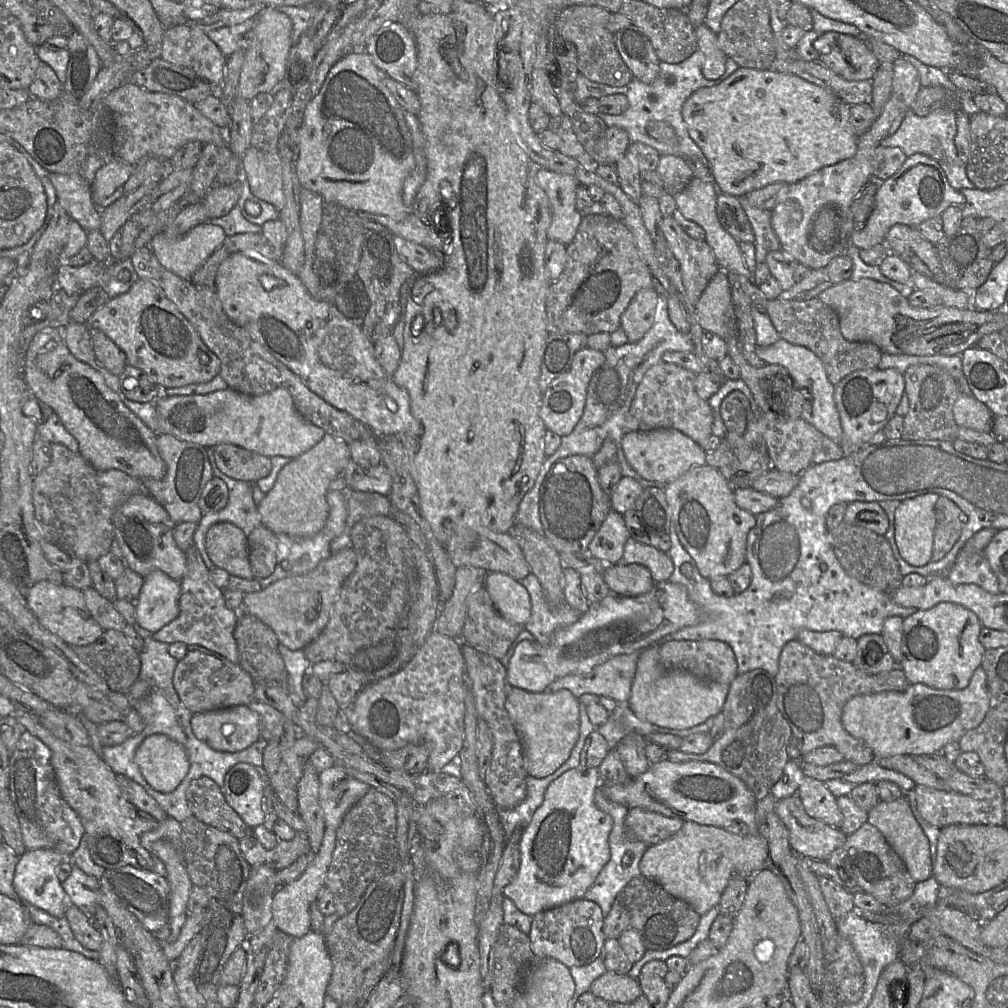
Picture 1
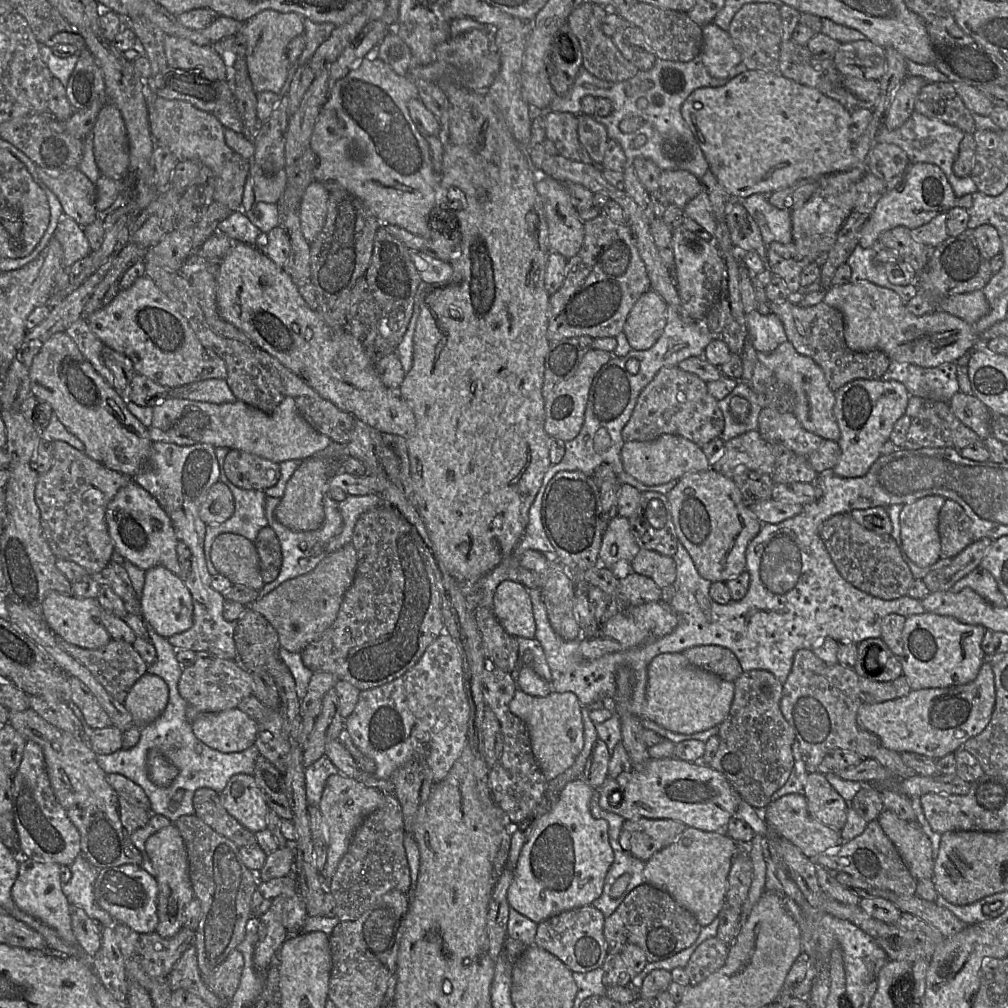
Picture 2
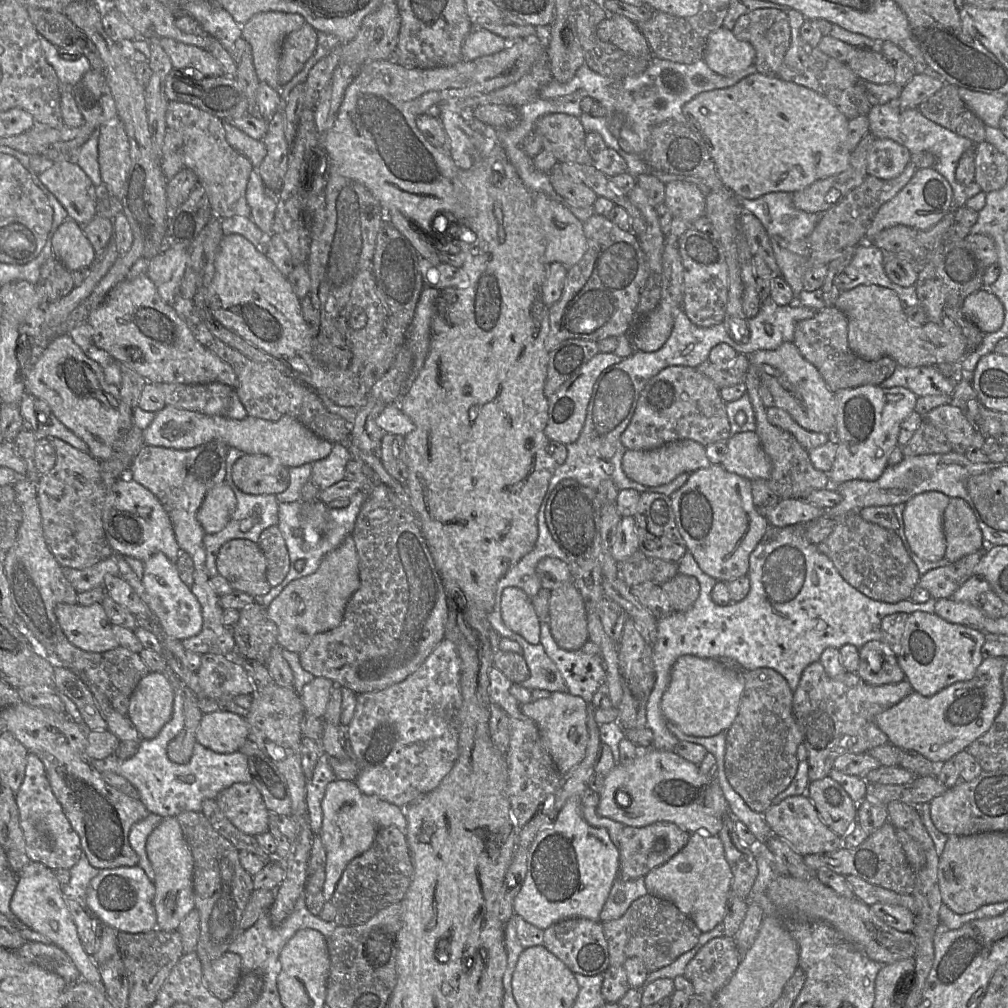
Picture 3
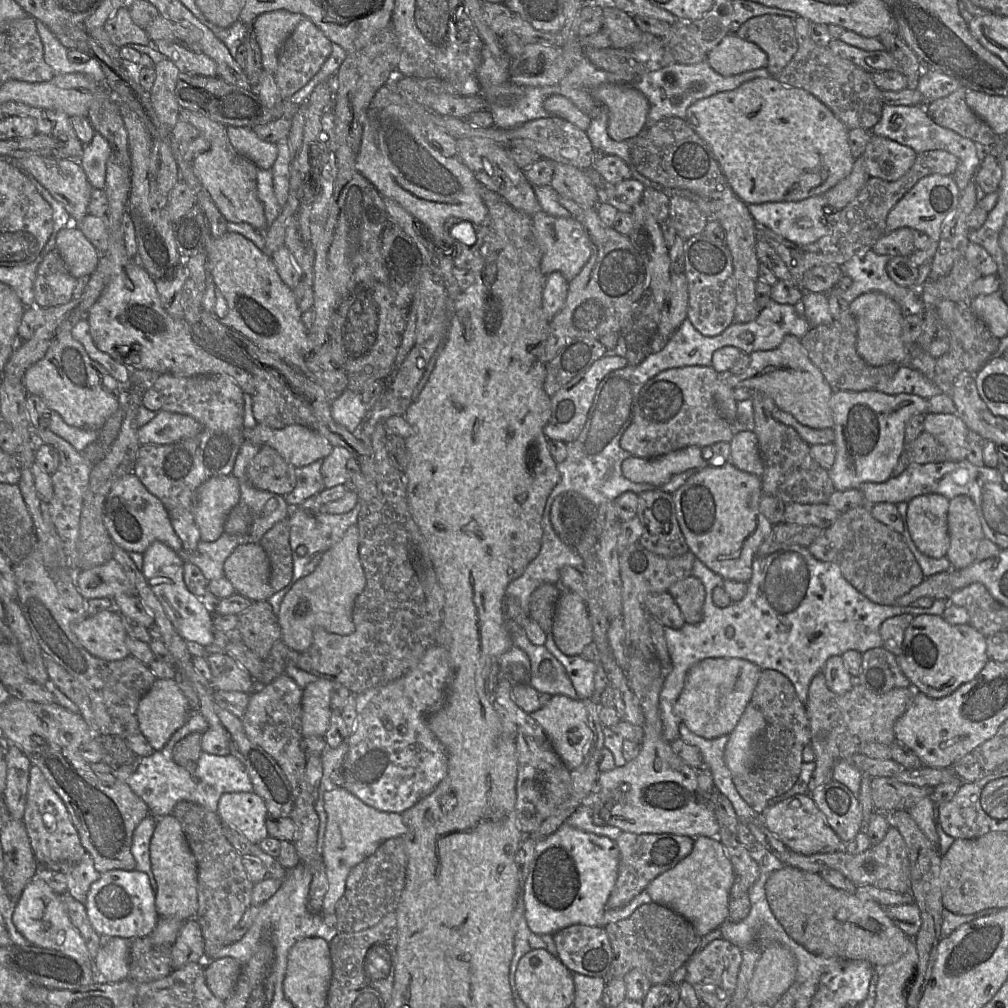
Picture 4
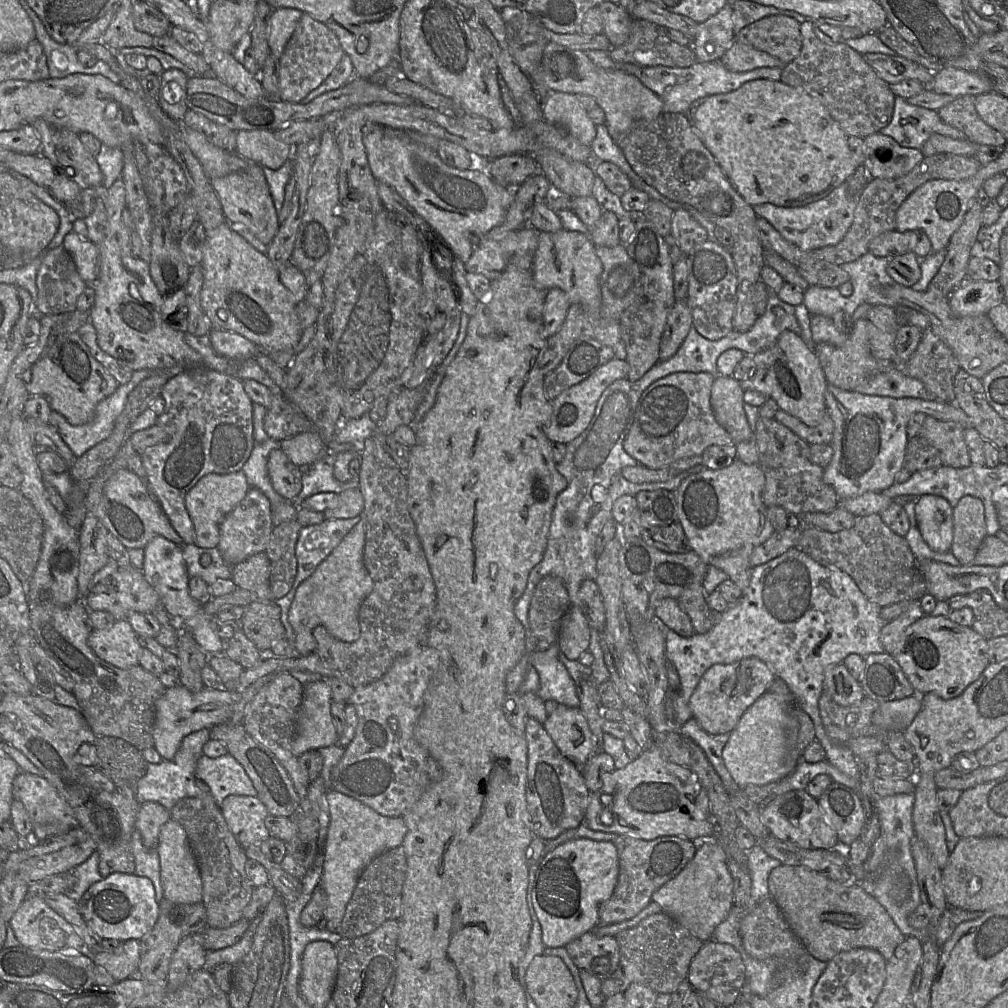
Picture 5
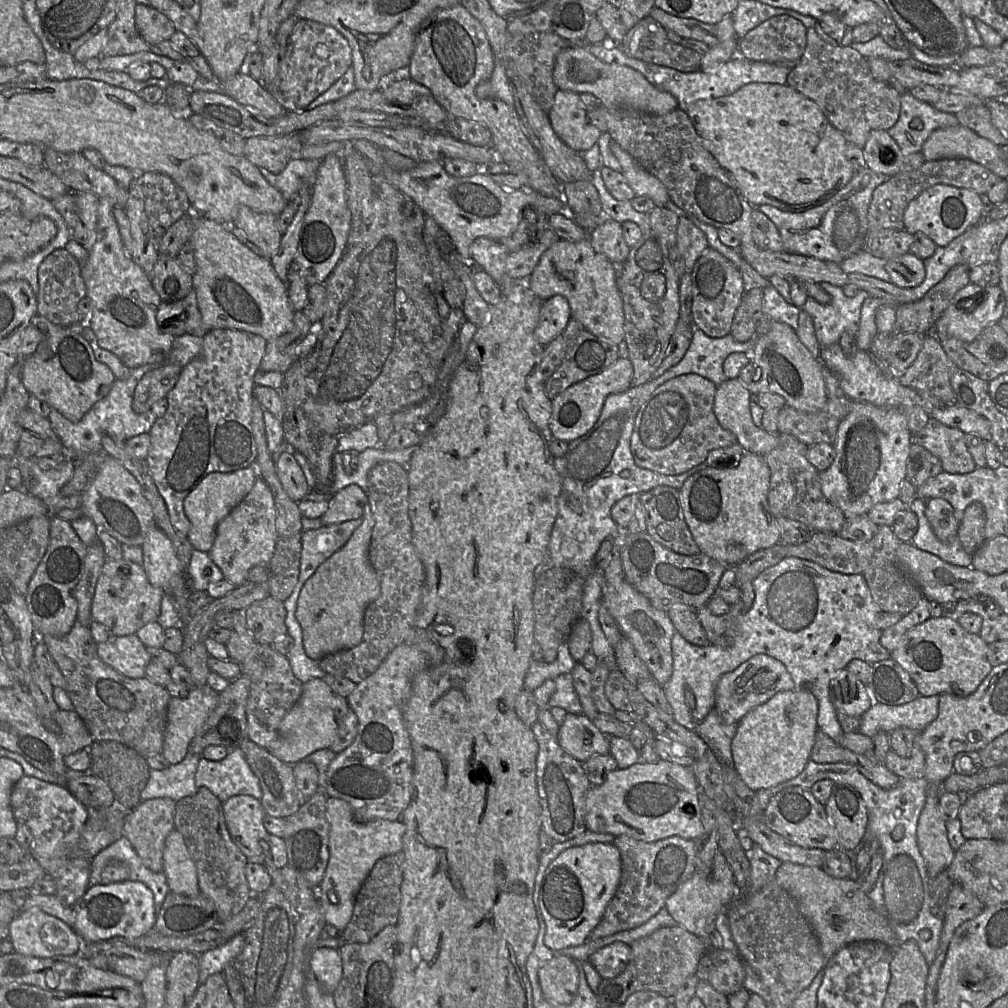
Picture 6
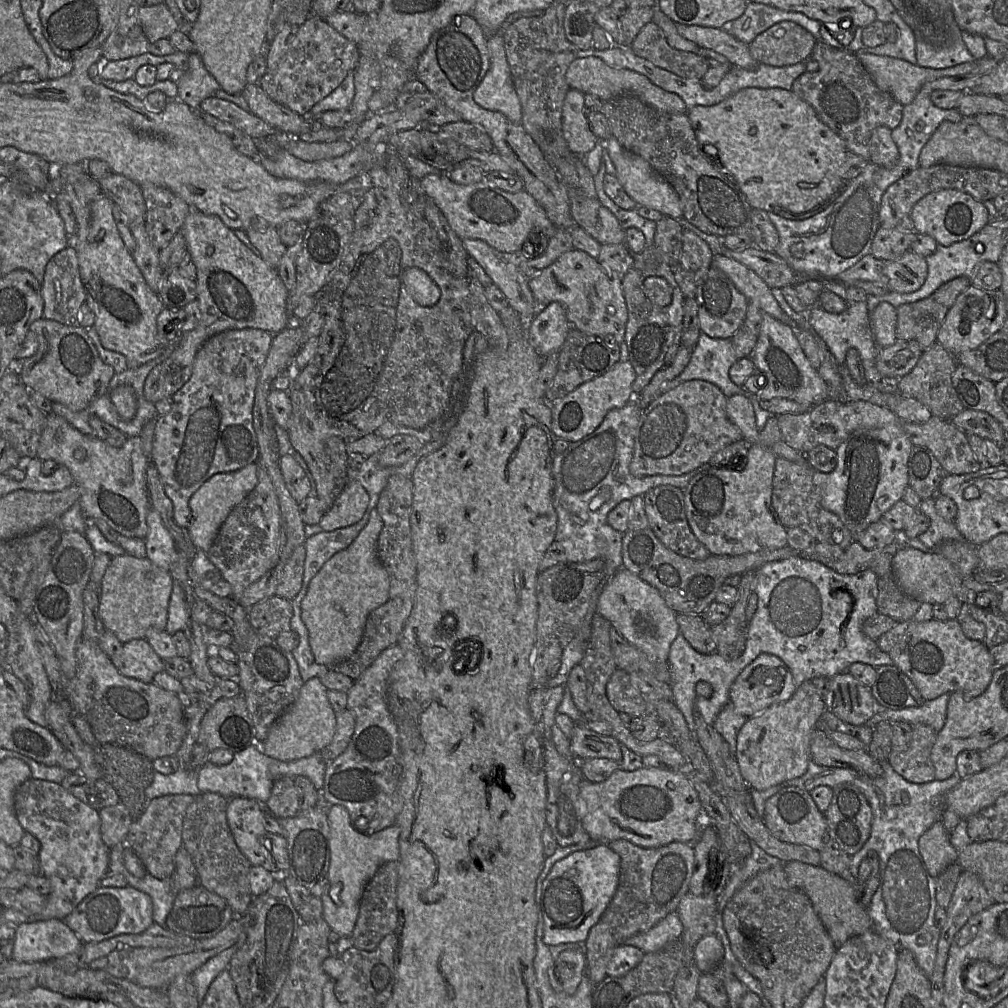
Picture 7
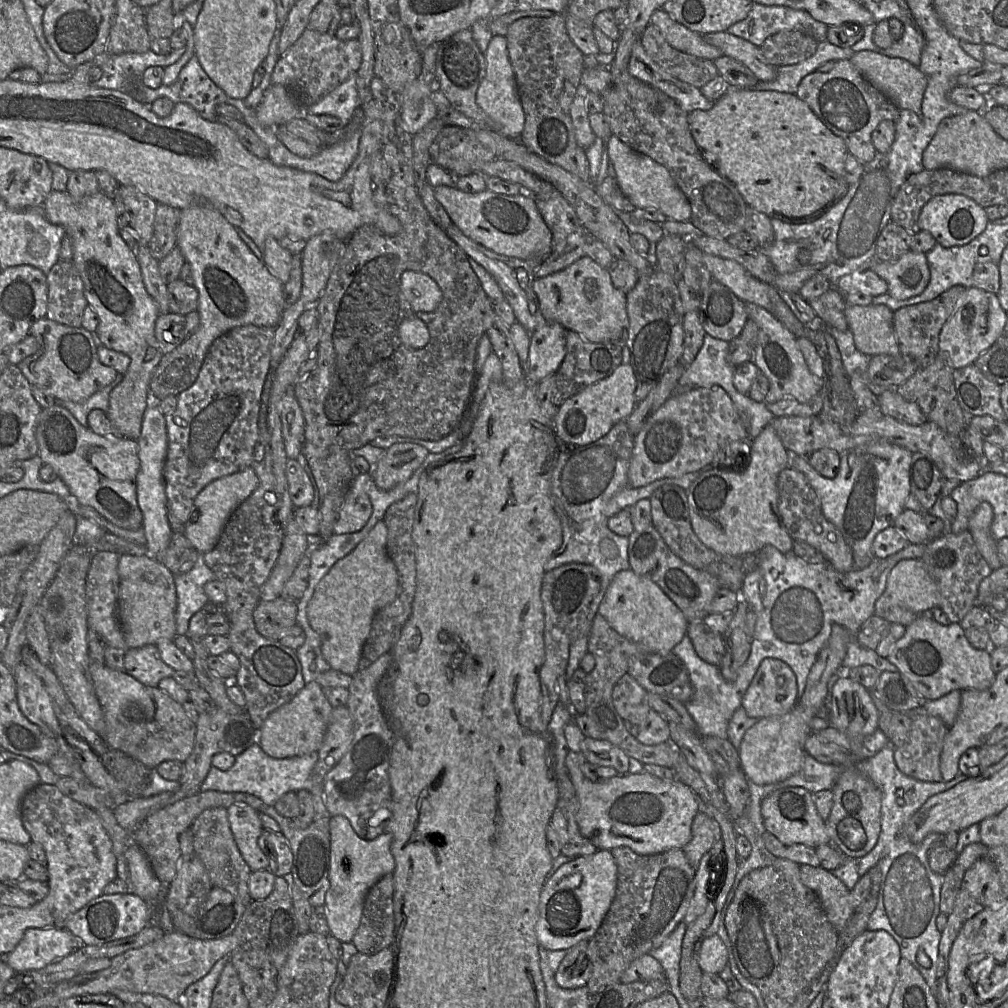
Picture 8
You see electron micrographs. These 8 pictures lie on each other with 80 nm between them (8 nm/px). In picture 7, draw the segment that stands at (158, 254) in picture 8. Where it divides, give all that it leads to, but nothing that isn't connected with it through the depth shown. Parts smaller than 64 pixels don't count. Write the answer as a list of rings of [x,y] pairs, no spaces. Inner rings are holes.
[[[152,183],[139,184],[146,203],[146,230],[152,244],[161,250],[169,244],[193,210],[171,190]]]

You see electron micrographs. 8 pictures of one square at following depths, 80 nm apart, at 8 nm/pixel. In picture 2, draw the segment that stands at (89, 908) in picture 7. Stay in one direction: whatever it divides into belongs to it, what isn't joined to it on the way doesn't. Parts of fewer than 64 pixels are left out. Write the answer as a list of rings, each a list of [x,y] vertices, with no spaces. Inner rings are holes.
[[[125,864],[101,869],[94,884],[94,894],[97,904],[108,912],[116,923],[124,924],[139,933],[156,931],[159,922],[158,884],[141,866]]]

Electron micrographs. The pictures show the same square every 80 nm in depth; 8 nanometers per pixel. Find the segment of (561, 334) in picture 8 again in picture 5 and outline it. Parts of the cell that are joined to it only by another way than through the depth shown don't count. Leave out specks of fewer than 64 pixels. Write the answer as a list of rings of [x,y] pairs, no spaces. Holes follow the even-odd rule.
[[[552,288],[546,292],[542,315],[543,338],[548,339],[560,329],[570,304],[567,294],[561,289]]]

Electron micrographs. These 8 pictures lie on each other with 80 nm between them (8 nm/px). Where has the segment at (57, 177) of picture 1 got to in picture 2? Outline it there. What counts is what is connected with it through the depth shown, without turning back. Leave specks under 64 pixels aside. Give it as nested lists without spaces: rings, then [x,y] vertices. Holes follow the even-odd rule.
[[[37,166],[37,172],[41,181],[58,198],[64,214],[78,225],[84,228],[99,217],[96,185],[78,167],[48,170]]]

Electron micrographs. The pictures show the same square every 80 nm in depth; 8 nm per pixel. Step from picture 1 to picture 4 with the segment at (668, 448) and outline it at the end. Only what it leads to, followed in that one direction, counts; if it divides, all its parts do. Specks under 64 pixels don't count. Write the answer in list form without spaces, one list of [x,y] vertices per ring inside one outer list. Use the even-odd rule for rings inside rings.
[[[688,446],[656,458],[631,455],[622,462],[621,469],[624,477],[632,482],[662,485],[689,469],[703,469],[707,466],[702,448]]]

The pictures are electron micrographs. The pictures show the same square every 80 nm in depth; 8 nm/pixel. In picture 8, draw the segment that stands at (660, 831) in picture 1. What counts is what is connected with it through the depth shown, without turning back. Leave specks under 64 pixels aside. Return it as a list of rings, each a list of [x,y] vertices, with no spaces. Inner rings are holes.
[[[627,846],[610,850],[617,865],[617,888],[615,897],[600,927],[589,939],[589,955],[593,962],[592,974],[587,988],[591,995],[606,986],[621,982],[621,977],[632,961],[657,948],[684,921],[689,909],[689,887],[695,876],[695,869],[689,863],[683,849],[670,849],[653,854],[640,855]]]

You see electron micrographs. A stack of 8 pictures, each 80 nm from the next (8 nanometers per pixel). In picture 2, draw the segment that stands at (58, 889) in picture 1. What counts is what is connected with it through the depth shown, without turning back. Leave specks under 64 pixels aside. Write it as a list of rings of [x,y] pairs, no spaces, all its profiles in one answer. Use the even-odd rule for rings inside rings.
[[[21,857],[18,876],[12,887],[11,896],[20,910],[55,930],[65,942],[78,945],[72,930],[69,902],[62,891],[59,868],[60,865],[54,862]]]

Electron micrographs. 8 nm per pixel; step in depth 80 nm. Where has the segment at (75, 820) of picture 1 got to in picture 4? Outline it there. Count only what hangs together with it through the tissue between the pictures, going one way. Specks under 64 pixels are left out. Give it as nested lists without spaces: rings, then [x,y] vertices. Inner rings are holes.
[[[36,765],[30,766],[28,793],[22,821],[35,859],[39,866],[47,871],[68,873],[68,870],[79,863],[85,855],[86,850],[82,846],[78,831],[72,823],[64,802]]]

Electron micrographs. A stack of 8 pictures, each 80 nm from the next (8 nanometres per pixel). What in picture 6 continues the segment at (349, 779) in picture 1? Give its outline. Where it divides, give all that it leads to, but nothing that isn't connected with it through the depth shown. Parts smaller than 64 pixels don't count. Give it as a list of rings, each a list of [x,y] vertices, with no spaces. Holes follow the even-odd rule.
[[[327,797],[329,830],[329,859],[322,882],[317,888],[326,923],[343,931],[351,920],[356,895],[374,864],[382,857],[402,850],[406,826],[402,821],[375,819],[365,823],[354,820],[351,805],[345,800]]]

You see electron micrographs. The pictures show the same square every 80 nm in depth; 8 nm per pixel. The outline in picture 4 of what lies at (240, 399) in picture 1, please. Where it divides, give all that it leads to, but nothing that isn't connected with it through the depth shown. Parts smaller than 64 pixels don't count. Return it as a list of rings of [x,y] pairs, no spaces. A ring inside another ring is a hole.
[[[161,410],[146,425],[138,429],[140,445],[168,445],[196,436],[202,426],[194,418]],[[257,423],[252,428],[244,428],[245,442],[259,446],[269,446],[275,449],[288,463],[295,467],[303,467],[315,461],[324,459],[332,452],[332,444],[316,430],[294,424],[281,429],[273,429]]]

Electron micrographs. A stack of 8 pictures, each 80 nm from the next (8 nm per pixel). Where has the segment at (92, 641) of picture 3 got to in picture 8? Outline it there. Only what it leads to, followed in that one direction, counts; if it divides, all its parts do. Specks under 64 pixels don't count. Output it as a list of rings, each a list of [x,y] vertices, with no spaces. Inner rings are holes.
[[[145,645],[124,652],[123,672],[145,686],[157,687],[162,679],[171,677],[174,670],[161,659],[155,645]]]

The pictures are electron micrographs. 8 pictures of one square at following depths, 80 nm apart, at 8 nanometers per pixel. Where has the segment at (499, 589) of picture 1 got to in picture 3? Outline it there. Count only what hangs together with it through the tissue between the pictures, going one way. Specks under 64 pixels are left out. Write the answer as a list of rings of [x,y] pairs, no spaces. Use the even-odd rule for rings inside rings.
[[[507,587],[501,594],[501,617],[506,627],[531,644],[540,643],[540,620],[527,594],[517,587]]]

